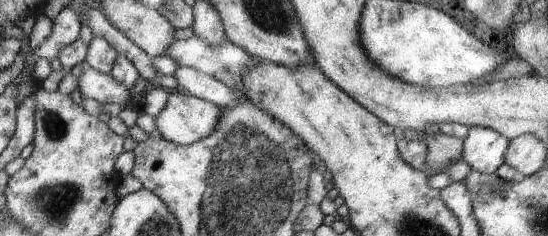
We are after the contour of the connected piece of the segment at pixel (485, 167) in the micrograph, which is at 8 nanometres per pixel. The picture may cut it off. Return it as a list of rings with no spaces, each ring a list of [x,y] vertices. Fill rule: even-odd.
[[[469,127],[468,135],[463,139],[464,147],[462,159],[472,168],[486,175],[496,172],[496,170],[505,162],[504,156],[509,139],[505,138],[500,132],[489,127]]]

